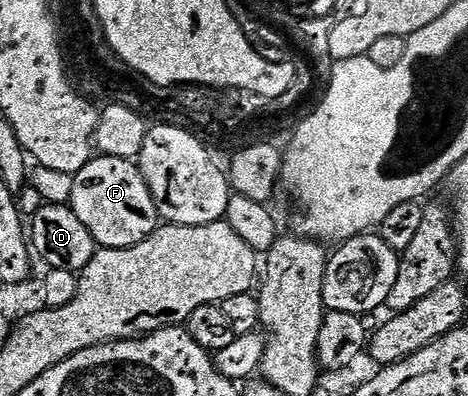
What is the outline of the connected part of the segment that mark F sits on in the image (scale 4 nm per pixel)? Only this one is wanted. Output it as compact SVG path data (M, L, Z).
M96 155L88 165L81 167L79 173L74 174L74 179L69 208L75 212L77 219L81 219L81 223L85 223L89 235L93 235L96 246L105 249L133 247L159 228L161 218L157 211L157 203L153 203L153 195L134 160L126 161L120 157Z

